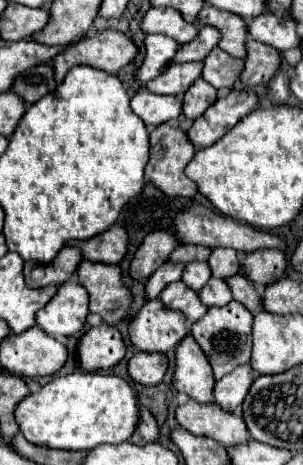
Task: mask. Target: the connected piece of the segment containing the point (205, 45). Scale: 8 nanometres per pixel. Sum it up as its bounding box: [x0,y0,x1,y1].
[175,25,219,63]

